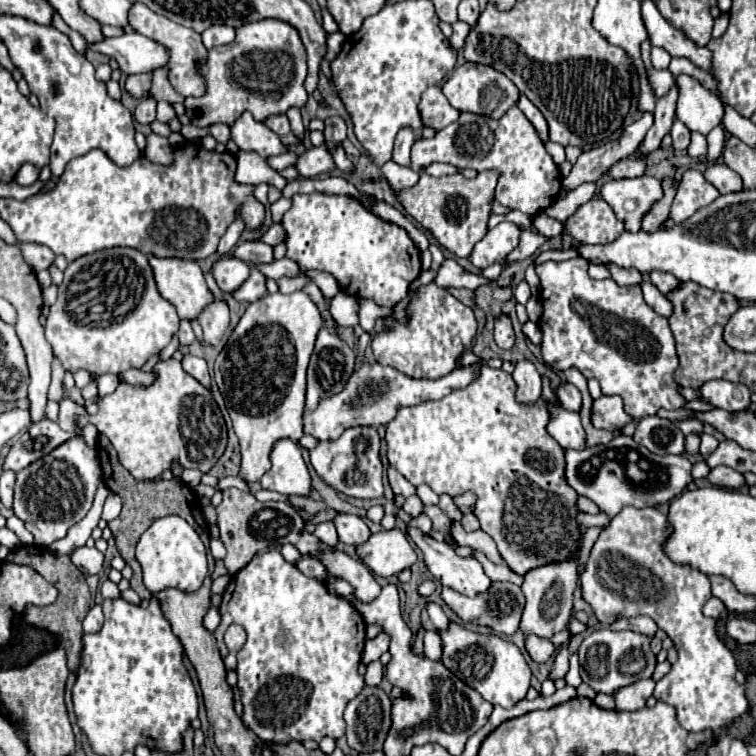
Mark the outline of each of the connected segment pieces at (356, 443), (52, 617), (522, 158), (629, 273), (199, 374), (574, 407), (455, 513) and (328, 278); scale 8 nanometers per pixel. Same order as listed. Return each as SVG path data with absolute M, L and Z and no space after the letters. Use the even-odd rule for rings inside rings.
M352 427L346 429L336 441L322 441L310 451L310 461L316 473L332 485L336 491L348 497L378 499L384 497L382 487L382 463L380 463L380 437L374 427Z
M20 545L16 551L8 553L6 561L34 567L48 583L54 583L54 587L58 589L56 603L52 603L50 607L28 607L24 613L24 619L30 625L36 625L40 629L48 629L48 631L56 633L60 637L62 647L66 649L68 669L76 671L78 663L80 663L80 653L82 653L82 635L84 635L82 621L90 609L90 591L88 591L84 573L70 561L68 555L62 555L62 557L52 555L46 547L40 547L40 545Z
M514 105L500 119L490 119L474 113L460 113L456 123L438 131L432 139L418 139L412 147L412 169L420 173L422 167L440 161L454 167L470 167L476 171L498 169L500 181L496 187L496 201L508 209L518 209L526 215L538 215L550 207L560 193L560 171L544 149L534 125Z
M608 265L608 271L618 285L628 287L628 285L640 285L642 283L642 275L638 273L638 269L618 269L618 265Z
M184 355L182 367L196 381L200 381L204 387L210 387L210 375L208 375L208 367L206 367L206 361L204 359L198 359L198 357L192 357L192 355Z
M570 383L560 385L556 395L558 395L564 409L570 409L570 411L576 411L576 413L582 409L582 395L574 385L570 385Z
M442 495L442 497L440 497L440 509L442 509L452 521L456 521L456 523L462 519L462 511L454 505L454 501L452 501L448 495Z
M306 271L304 275L310 277L310 279L320 287L320 291L324 293L324 297L334 297L334 295L340 291L338 281L334 281L334 277L332 277L330 273L322 273L322 271Z

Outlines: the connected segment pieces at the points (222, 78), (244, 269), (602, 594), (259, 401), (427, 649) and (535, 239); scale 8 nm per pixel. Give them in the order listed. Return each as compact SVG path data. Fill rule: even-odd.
M278 19L254 21L254 23L246 23L246 25L238 27L234 43L210 49L206 59L200 65L200 71L206 81L206 93L202 97L184 99L186 115L190 117L192 125L196 125L196 127L208 127L208 125L216 125L216 123L234 125L234 121L238 121L238 117L242 117L244 111L250 111L256 121L266 121L266 117L286 113L290 107L302 109L308 101L308 91L304 89L304 81L308 75L304 45L302 45L296 29Z
M222 257L214 263L212 275L224 293L234 293L250 277L250 265L236 257Z
M624 507L612 519L610 527L600 533L598 541L592 547L588 567L582 573L584 599L592 605L600 623L614 623L616 619L638 615L652 617L658 627L668 633L678 649L678 661L672 665L670 673L656 683L654 697L676 707L678 721L686 731L724 733L748 711L748 699L744 695L744 687L734 679L738 667L730 649L716 635L716 621L702 615L702 605L712 597L708 577L704 573L698 573L698 569L690 569L690 565L674 565L674 561L670 561L662 549L666 537L670 537L670 521L666 521L664 513L654 507Z
M274 293L250 303L226 347L214 363L216 385L224 395L234 431L242 447L238 477L244 483L260 481L270 469L270 451L278 439L302 437L306 367L324 321L318 305L304 293Z
M426 631L426 635L424 635L424 653L432 661L438 661L442 657L442 641L440 641L436 631Z
M524 229L522 235L520 235L518 247L506 257L504 265L510 265L510 263L514 263L514 261L522 261L522 259L532 257L534 251L536 251L544 241L546 241L546 237L542 237L540 233L534 233L534 231L530 231L530 229Z

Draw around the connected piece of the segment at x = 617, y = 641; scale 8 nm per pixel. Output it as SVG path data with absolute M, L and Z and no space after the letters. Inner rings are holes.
M610 629L592 631L582 641L578 655L580 655L582 681L590 685L596 693L608 693L608 695L612 695L620 687L652 677L652 671L656 667L656 657L650 651L650 639L634 631L610 631Z

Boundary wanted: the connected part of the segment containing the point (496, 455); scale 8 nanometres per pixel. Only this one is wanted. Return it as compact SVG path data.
M486 363L480 367L478 371L478 379L472 381L466 389L458 389L450 395L446 395L444 399L438 399L438 401L424 401L420 405L414 405L414 407L400 407L396 417L390 421L390 425L386 425L386 445L388 445L388 451L386 451L386 457L388 457L388 463L394 465L398 469L400 475L404 475L414 487L426 483L428 487L432 487L438 495L442 493L448 493L450 497L456 497L456 495L462 495L466 491L474 493L476 495L476 505L474 505L474 515L478 517L480 521L480 529L486 531L498 545L498 551L504 559L504 563L520 577L524 577L530 569L536 569L536 567L542 567L542 565L552 565L552 563L558 563L558 561L566 561L566 559L572 559L576 561L578 559L578 553L580 553L580 539L584 537L584 527L576 521L576 515L580 513L578 511L578 493L566 485L566 475L564 475L564 469L566 469L566 461L564 461L564 449L546 433L546 425L550 421L550 405L546 399L538 399L534 405L522 405L516 401L516 383L512 379L510 373L502 371L502 369L492 369L488 367Z

